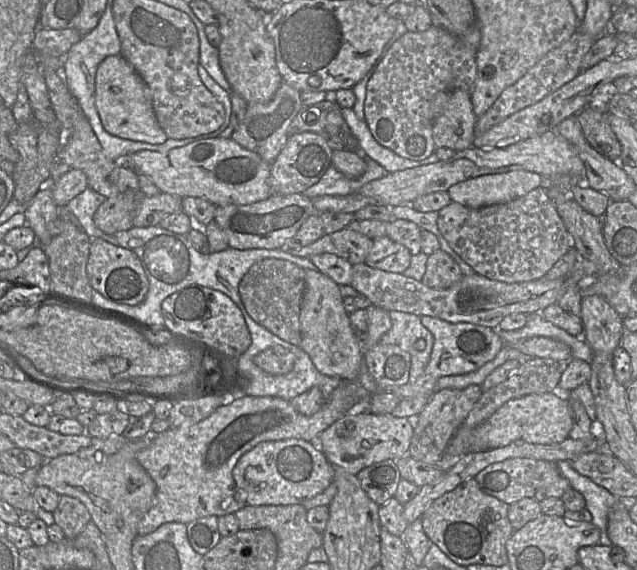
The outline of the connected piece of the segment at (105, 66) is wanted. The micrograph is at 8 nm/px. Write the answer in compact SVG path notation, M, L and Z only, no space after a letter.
M121 54L108 56L98 65L95 106L104 129L111 135L154 145L162 144L168 138L156 120L148 85Z

